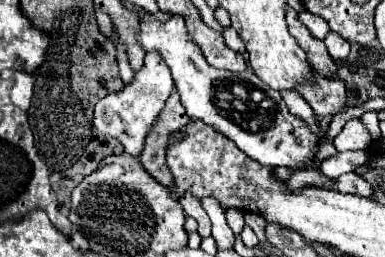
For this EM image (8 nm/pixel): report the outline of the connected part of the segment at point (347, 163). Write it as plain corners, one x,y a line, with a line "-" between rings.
347,151
347,153
337,153
333,157
327,157
325,161
321,161
321,171
329,177
329,179
337,179
343,173
349,173
353,169
357,169
359,165
369,161
369,153
367,151

